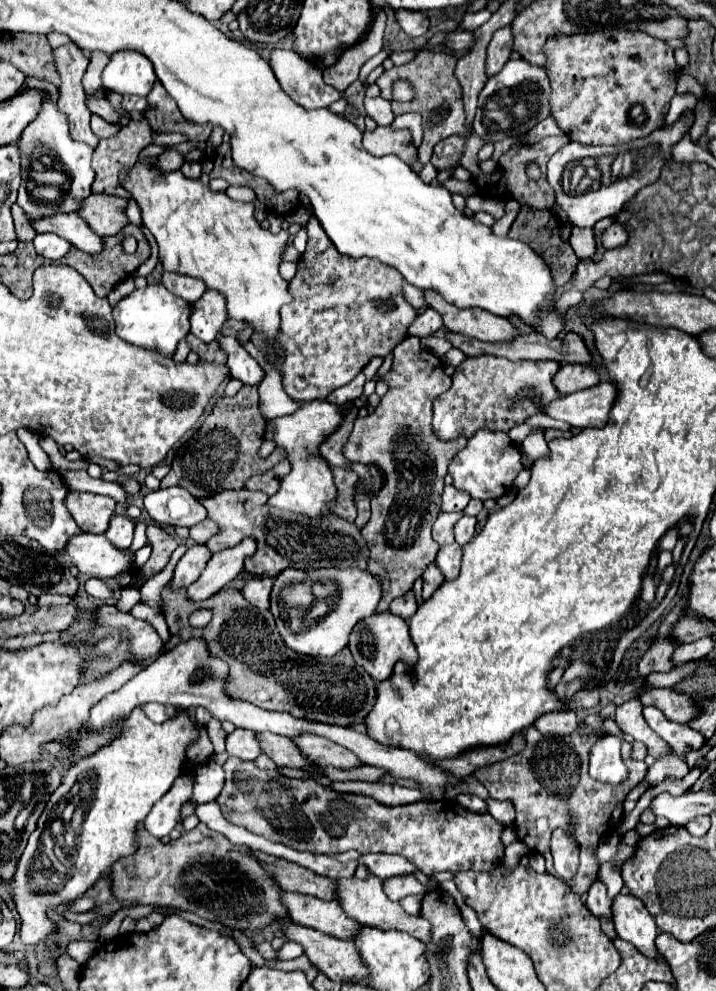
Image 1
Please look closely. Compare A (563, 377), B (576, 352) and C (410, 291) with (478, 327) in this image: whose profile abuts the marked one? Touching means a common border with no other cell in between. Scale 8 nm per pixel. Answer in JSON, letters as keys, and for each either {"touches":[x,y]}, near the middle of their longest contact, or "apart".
{"A":"apart","B":{"touches":[481,339]},"C":{"touches":[424,297]}}

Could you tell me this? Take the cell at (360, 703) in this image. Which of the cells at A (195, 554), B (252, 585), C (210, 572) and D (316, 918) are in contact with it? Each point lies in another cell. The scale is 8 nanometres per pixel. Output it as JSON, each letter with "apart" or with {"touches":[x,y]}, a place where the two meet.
{"A":{"touches":[177,587]},"B":{"touches":[251,603]},"C":{"touches":[203,599]},"D":"apart"}

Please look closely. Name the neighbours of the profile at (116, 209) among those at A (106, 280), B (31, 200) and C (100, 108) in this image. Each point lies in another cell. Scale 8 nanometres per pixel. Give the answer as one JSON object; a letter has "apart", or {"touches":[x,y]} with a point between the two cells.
{"A":{"touches":[115,233]},"B":{"touches":[81,201]},"C":"apart"}

